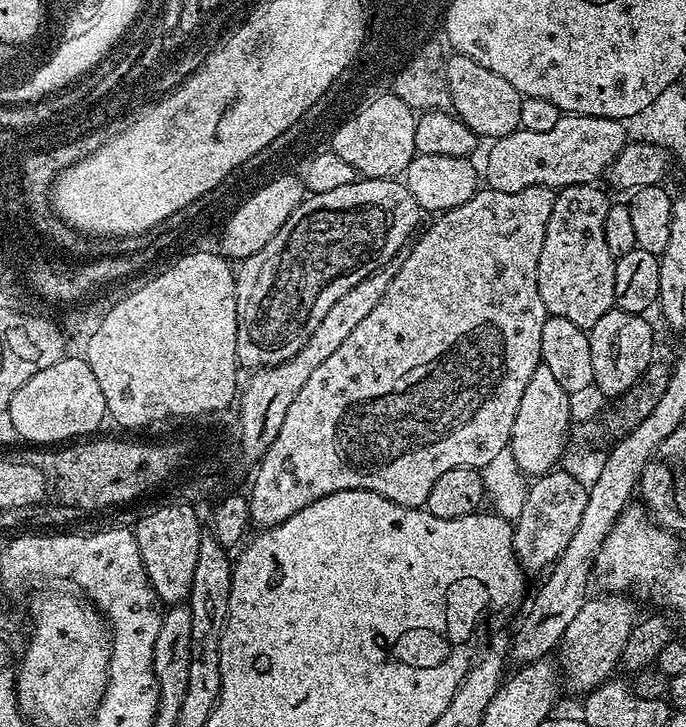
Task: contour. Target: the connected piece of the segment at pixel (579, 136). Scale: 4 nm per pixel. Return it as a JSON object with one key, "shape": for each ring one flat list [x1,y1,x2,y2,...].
{"shape":[[561,115,560,121,543,134,534,134,534,130,520,128,506,134,500,140,491,141,488,157,482,164,482,180,487,187,503,192,526,190,530,186,546,186,559,190,571,184,596,184,607,173,607,170,622,154,622,150,630,142,630,136,623,123,619,120,602,118,601,116]]}

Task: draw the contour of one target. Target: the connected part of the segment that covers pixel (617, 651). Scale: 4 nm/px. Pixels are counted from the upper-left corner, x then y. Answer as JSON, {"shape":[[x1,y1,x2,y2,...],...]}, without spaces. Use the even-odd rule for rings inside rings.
{"shape":[[624,594,593,595,584,603,582,610,566,626,566,634,558,649,559,667,563,679,579,694,587,694,600,684,613,679,616,666,621,663,623,650,626,649,627,639,638,621,636,608]]}

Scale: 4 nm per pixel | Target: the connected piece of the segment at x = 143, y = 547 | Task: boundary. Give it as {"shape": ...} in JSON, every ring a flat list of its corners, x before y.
{"shape":[[173,502,148,512,137,524,134,524,136,541,138,542,138,554,142,554,142,566,148,575,148,581,158,598,165,605,185,603,194,582,194,566,198,563,198,542,202,535,200,520,196,517,197,509,191,504]]}

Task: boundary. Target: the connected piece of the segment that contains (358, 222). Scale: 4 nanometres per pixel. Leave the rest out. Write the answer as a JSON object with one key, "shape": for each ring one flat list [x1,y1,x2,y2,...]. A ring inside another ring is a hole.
{"shape":[[358,178,335,190,305,195,294,214,282,222,282,230,278,230,278,234,274,234,274,238,270,238,270,242,258,250,258,254,247,256,236,272,237,361,243,367,245,364,248,370,263,370,285,364,297,356,302,346,306,346,310,334,314,334,318,322,326,318,330,306,334,306,334,302,338,302,346,290,401,255,402,249,417,231,416,223,420,216,422,210,418,202,414,202,414,194,410,194,407,184,396,178]]}

